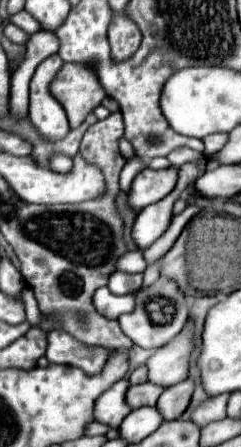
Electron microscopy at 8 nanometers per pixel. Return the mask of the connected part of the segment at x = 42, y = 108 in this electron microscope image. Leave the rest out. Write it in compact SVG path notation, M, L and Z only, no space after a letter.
M59 56L45 58L29 84L31 98L29 98L29 120L35 130L47 142L59 142L69 134L69 122L65 116L63 106L49 94L49 82L59 72L63 60Z

